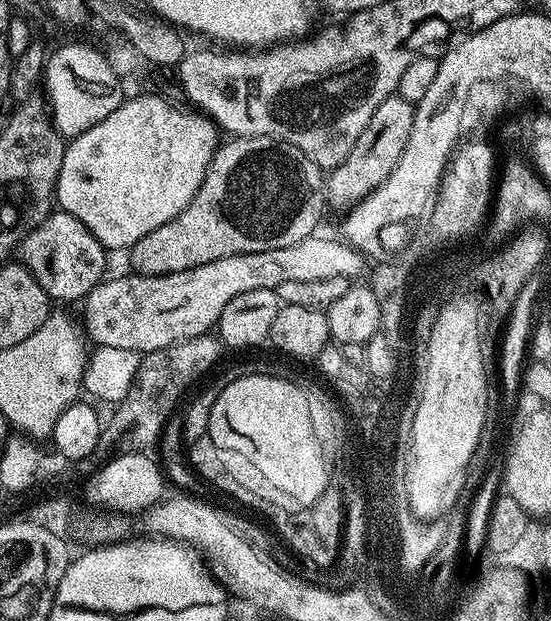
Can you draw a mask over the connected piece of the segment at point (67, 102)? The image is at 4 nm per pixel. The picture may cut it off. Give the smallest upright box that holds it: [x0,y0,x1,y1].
[43,43,123,140]

